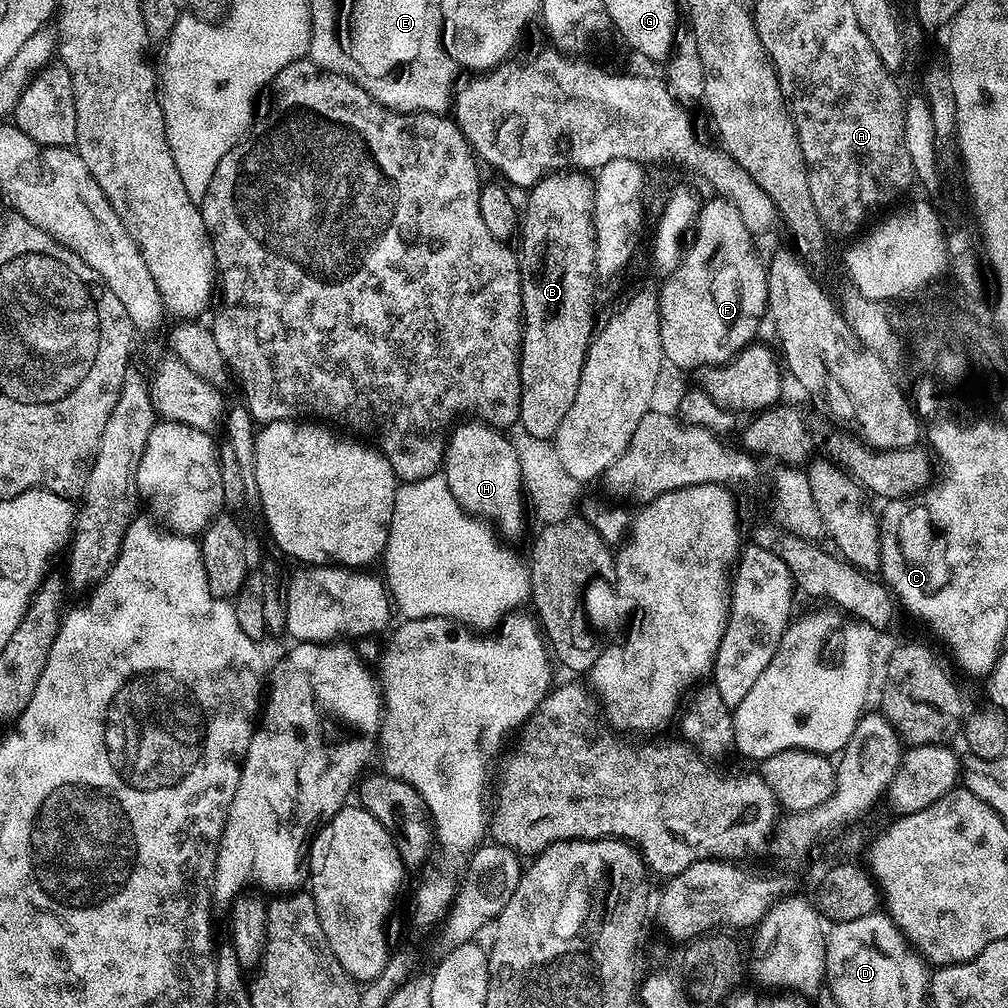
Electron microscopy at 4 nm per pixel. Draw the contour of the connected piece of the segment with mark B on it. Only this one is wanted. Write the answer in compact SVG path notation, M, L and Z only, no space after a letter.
M557 170L549 171L542 179L539 180L537 184L534 185L527 193L528 196L528 205L523 205L522 208L522 235L519 237L520 240L520 250L519 252L519 260L518 263L520 265L520 289L522 290L522 306L524 307L524 338L520 341L520 419L519 422L526 426L526 430L530 432L530 434L534 435L535 438L544 439L551 441L553 437L556 436L556 431L558 430L558 426L562 426L562 418L566 418L566 410L570 410L570 406L574 406L574 394L578 390L578 386L580 385L580 376L584 372L584 360L588 356L588 348L591 347L592 341L594 339L594 328L592 332L592 315L596 312L596 288L598 289L598 281L596 278L596 264L595 264L595 250L596 250L596 238L595 238L595 224L594 218L592 215L594 214L594 202L595 202L595 188L596 185L594 183L593 177L589 175L587 171L584 170L572 170L574 172L556 172Z

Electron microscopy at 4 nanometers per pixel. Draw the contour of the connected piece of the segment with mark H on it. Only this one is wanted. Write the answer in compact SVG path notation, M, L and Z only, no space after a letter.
M479 422L461 423L448 439L442 475L450 486L450 494L454 494L469 516L487 522L501 537L523 534L524 506L526 510L523 474L518 454L503 431Z

